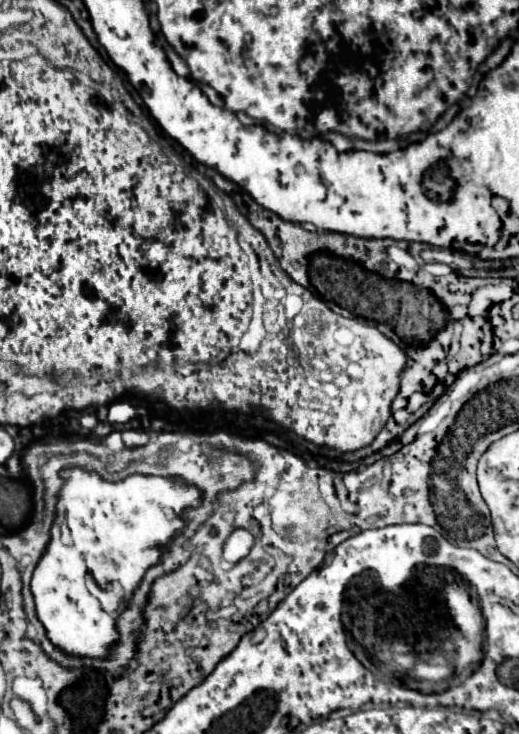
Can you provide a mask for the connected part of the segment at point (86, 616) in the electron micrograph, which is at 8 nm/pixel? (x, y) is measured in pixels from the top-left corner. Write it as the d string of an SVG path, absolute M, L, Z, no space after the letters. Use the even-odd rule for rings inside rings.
M82 467L62 471L62 477L64 487L52 525L52 537L32 575L36 613L50 641L62 651L76 657L106 657L108 649L118 641L114 627L118 615L106 613L102 603L88 591L84 583L86 571L90 571L100 585L112 585L112 581L116 581L126 593L132 593L146 569L160 561L156 547L166 545L184 527L180 513L184 507L196 507L200 503L200 491L166 477L144 475L130 475L118 483L106 483L96 473L88 473ZM164 507L170 507L176 517L166 519Z

